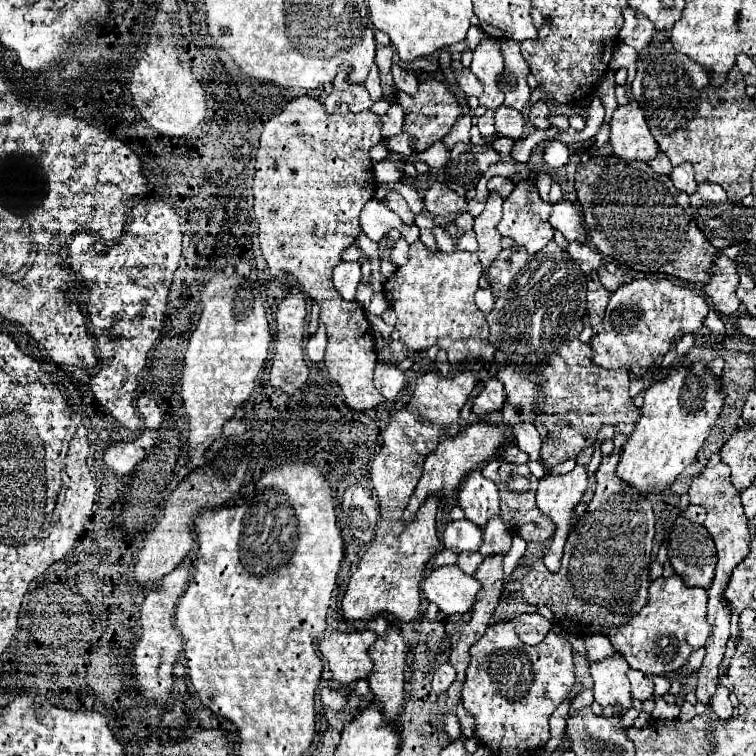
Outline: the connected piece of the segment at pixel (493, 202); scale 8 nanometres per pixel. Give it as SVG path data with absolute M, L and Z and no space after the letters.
M491 193L485 205L485 211L479 217L475 217L473 231L479 243L477 255L485 267L485 275L487 275L487 267L491 265L491 261L495 261L495 257L501 251L501 243L499 243L501 235L497 231L497 223L501 219L501 205L503 205L503 199L497 193Z

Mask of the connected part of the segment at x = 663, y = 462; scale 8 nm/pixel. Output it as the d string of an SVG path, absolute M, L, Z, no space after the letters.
M701 361L677 367L663 381L655 381L645 391L645 403L641 407L643 415L629 441L623 445L621 461L617 465L621 479L637 487L643 495L647 495L649 487L661 491L671 485L677 475L695 461L711 427L721 415L723 405L725 395L719 387L719 379Z

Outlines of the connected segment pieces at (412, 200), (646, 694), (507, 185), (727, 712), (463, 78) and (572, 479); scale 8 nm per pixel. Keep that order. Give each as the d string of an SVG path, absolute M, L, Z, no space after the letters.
M397 183L395 185L395 189L403 195L403 199L409 203L409 207L411 207L411 211L415 215L419 215L421 211L423 211L423 197L421 197L421 193L419 191L415 191L409 183Z
M629 669L629 681L631 681L631 697L645 701L653 697L653 681L651 677L643 675L641 671Z
M491 177L489 183L487 183L487 187L489 187L491 191L497 191L503 199L507 199L515 185L513 185L509 179L505 179L505 177Z
M717 685L717 693L713 695L713 699L711 699L711 707L713 707L713 711L715 711L715 715L719 717L719 719L723 719L723 721L727 721L727 719L731 719L731 713L733 713L733 705L731 705L731 701L729 701L729 689L725 687L725 685Z
M461 61L451 63L451 69L453 69L453 75L455 75L457 85L463 89L463 93L465 93L467 97L471 97L471 95L477 95L477 97L479 97L479 95L483 93L483 85L479 83L479 79L471 73L471 69L463 67Z
M577 465L571 473L565 473L565 475L547 475L545 479L539 481L539 489L537 489L537 505L543 513L547 513L551 517L551 521L557 525L557 531L555 531L555 537L553 537L553 545L547 553L547 557L543 559L545 567L551 571L551 573L557 573L559 567L561 567L561 557L563 557L563 545L565 545L565 539L569 535L569 527L573 523L573 513L575 513L575 507L577 503L581 501L583 493L587 489L587 473L585 473L585 467L583 465Z

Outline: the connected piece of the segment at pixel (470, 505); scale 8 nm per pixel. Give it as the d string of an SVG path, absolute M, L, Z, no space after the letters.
M471 471L465 477L457 493L459 505L465 511L465 517L473 521L477 527L485 527L485 523L499 515L499 493L493 481L485 479L481 471Z

